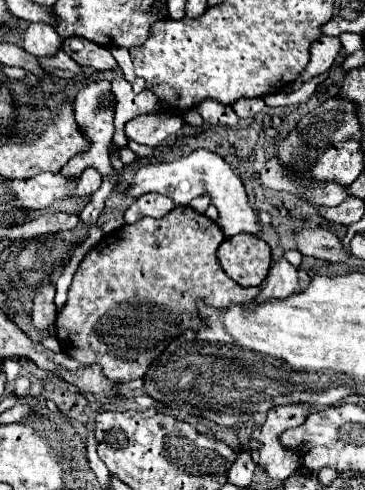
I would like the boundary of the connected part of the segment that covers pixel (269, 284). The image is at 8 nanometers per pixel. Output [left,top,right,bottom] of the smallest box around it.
[255,257,297,301]

